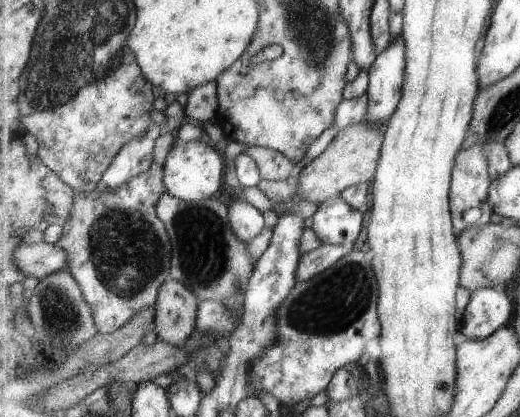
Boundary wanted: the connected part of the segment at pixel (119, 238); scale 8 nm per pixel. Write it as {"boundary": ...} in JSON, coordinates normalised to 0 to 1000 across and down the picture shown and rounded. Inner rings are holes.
{"boundary":[[[296,388],[285,410],[248,429],[221,460],[148,460],[137,525],[119,542],[119,564],[108,583],[129,602],[133,645],[177,734],[194,799],[219,799],[254,770],[262,751],[300,729],[306,693],[329,664],[333,588],[321,540],[302,511],[306,477],[321,453],[315,427],[317,398]]]}

